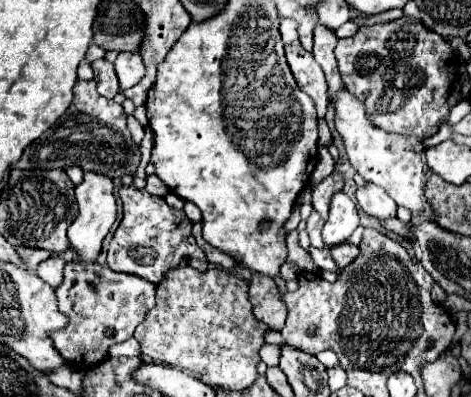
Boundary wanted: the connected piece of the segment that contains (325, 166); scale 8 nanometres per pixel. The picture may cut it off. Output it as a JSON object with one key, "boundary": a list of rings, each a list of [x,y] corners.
{"boundary":[[[319,146],[319,162],[317,162],[317,168],[311,176],[311,184],[319,184],[323,178],[327,178],[335,168],[335,162],[327,150],[327,146]]]}

